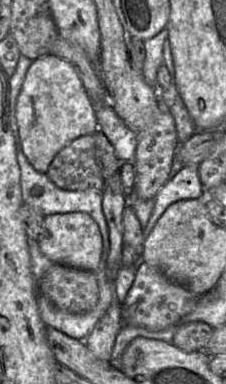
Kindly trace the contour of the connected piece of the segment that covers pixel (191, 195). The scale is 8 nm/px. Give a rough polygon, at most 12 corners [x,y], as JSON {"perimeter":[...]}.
{"perimeter":[[185,165],[154,198],[144,239],[169,205],[206,198],[198,165]]}

